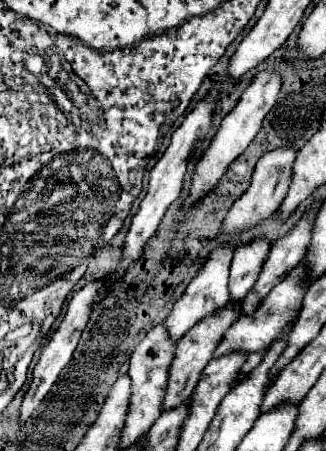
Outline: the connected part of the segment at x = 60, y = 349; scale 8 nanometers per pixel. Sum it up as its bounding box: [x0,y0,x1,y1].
[20,281,102,423]

